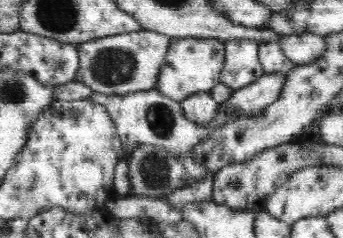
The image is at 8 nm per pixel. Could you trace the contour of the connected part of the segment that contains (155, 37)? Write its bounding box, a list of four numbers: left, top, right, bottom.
[76,30,171,95]

